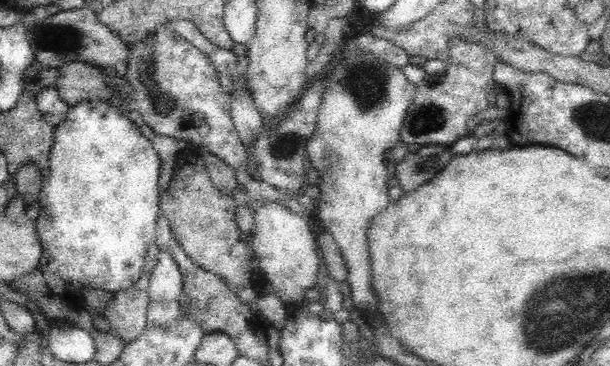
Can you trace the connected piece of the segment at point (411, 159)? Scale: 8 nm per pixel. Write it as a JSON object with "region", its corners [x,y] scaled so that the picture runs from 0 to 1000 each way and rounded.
{"region":[[[693,396],[680,415],[669,413],[648,464],[659,519],[672,525],[708,492],[743,423],[728,396]]]}

